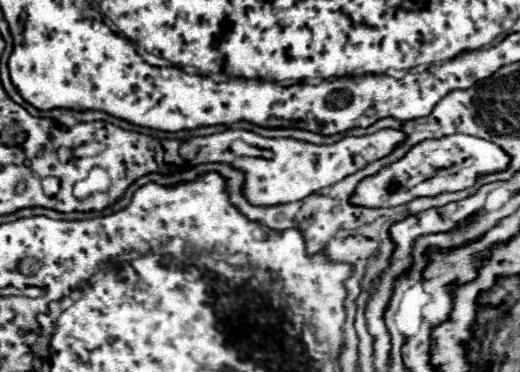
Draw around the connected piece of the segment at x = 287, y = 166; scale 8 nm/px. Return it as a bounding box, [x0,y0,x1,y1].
[193,130,403,206]

